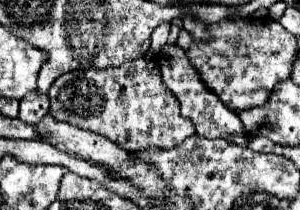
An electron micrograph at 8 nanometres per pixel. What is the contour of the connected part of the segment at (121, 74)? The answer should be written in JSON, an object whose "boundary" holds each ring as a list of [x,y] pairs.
{"boundary":[[[140,57],[111,69],[79,69],[57,79],[63,83],[55,81],[51,87],[59,87],[57,95],[63,95],[63,121],[99,133],[131,153],[145,147],[171,149],[195,133],[193,123],[181,117],[177,97],[163,85],[157,59]]]}

